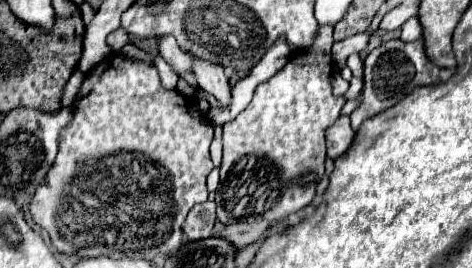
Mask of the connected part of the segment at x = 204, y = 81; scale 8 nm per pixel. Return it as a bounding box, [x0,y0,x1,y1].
[194,61,230,105]

